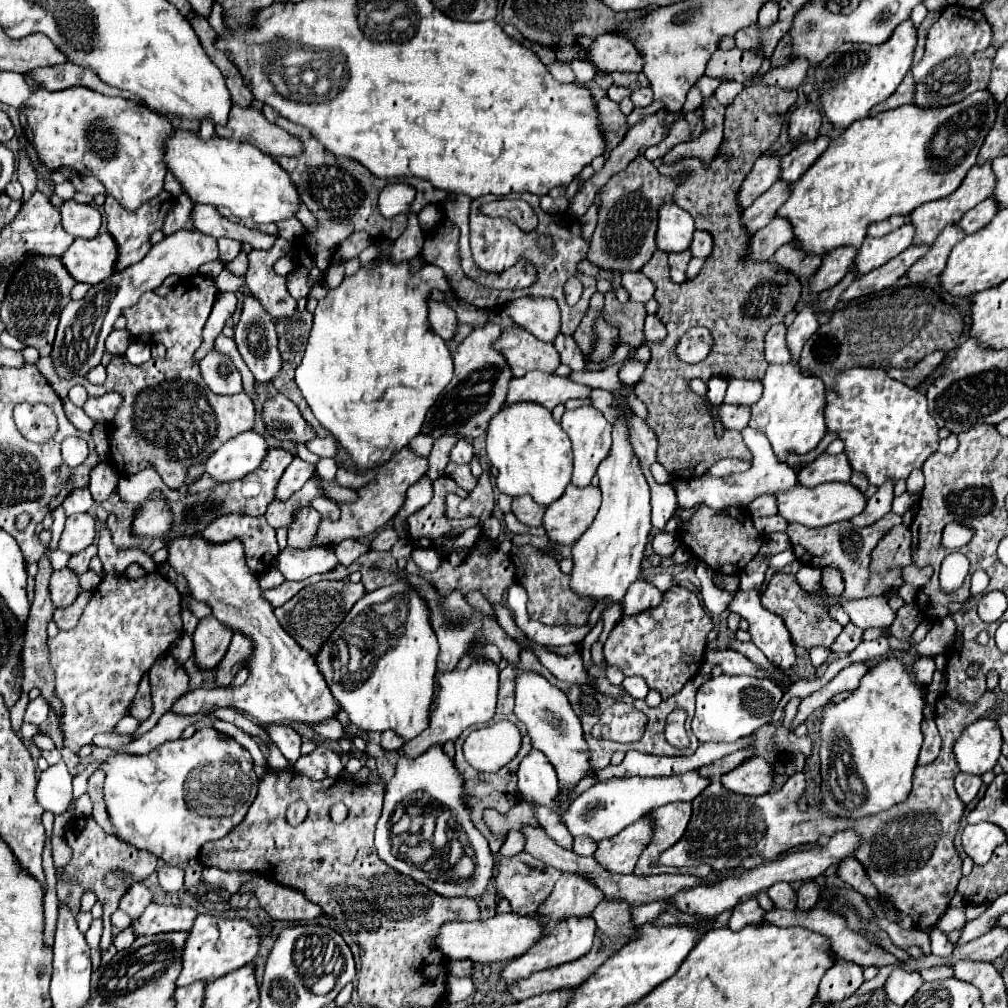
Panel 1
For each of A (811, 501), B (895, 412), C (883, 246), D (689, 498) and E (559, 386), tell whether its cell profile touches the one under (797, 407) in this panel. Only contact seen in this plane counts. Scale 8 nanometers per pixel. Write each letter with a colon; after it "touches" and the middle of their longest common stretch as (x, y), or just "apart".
A: apart
B: touches (823, 411)
C: apart
D: touches (768, 442)
E: apart

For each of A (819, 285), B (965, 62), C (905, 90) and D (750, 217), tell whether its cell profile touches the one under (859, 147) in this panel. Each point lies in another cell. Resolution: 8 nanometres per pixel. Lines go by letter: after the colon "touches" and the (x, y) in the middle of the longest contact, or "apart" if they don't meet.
A: touches (841, 246)
B: touches (947, 105)
C: touches (891, 108)
D: touches (785, 200)

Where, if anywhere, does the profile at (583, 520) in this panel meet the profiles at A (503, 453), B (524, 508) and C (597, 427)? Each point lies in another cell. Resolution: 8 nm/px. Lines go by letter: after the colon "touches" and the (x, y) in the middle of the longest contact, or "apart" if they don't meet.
A: touches (559, 496)
B: touches (543, 515)
C: touches (579, 486)

